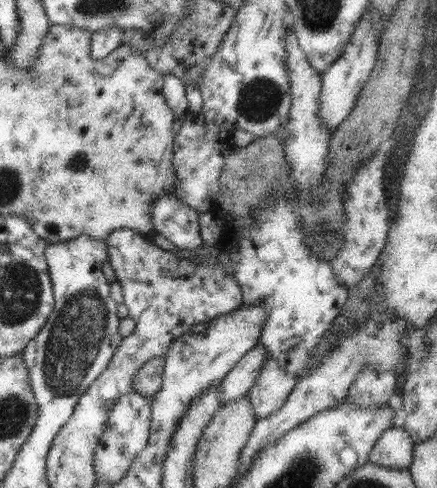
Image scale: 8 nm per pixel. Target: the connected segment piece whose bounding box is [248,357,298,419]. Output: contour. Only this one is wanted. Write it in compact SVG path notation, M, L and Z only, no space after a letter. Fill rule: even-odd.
M268 357L248 392L254 416L263 419L282 408L297 379L286 372L274 357Z

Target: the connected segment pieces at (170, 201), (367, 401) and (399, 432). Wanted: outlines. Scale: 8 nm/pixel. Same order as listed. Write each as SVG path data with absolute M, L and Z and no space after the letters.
M172 194L159 196L154 204L151 204L153 234L160 234L160 236L168 238L180 249L194 251L203 244L202 237L200 237L200 223L198 222L200 217L200 212L190 208Z
M362 369L350 384L346 401L361 407L388 405L390 395L396 390L398 384L397 377L392 371L374 372L370 369Z
M392 426L379 435L378 440L376 440L370 451L369 461L383 467L408 470L413 459L414 447L415 444L412 442L410 435L403 428Z

